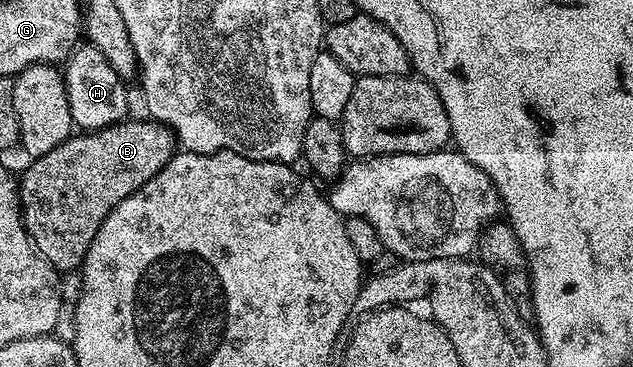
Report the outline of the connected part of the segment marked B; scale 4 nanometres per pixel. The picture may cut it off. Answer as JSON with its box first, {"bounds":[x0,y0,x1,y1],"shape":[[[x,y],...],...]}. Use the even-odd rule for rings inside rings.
{"bounds":[18,120,178,271],"shape":[[[121,120],[113,126],[100,130],[73,133],[58,148],[46,152],[41,158],[31,159],[18,178],[20,188],[20,212],[24,215],[24,226],[40,255],[57,271],[75,271],[83,263],[86,252],[94,240],[96,230],[110,216],[110,212],[122,200],[126,200],[142,184],[146,184],[164,165],[172,159],[178,143],[176,135],[161,122],[128,122]]]}

